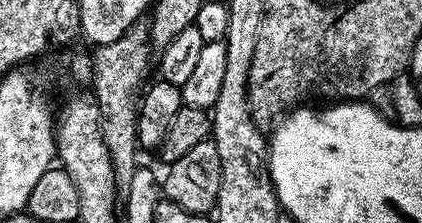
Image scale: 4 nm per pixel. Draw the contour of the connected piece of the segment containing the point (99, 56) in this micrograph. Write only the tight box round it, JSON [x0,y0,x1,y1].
[92,19,152,189]

